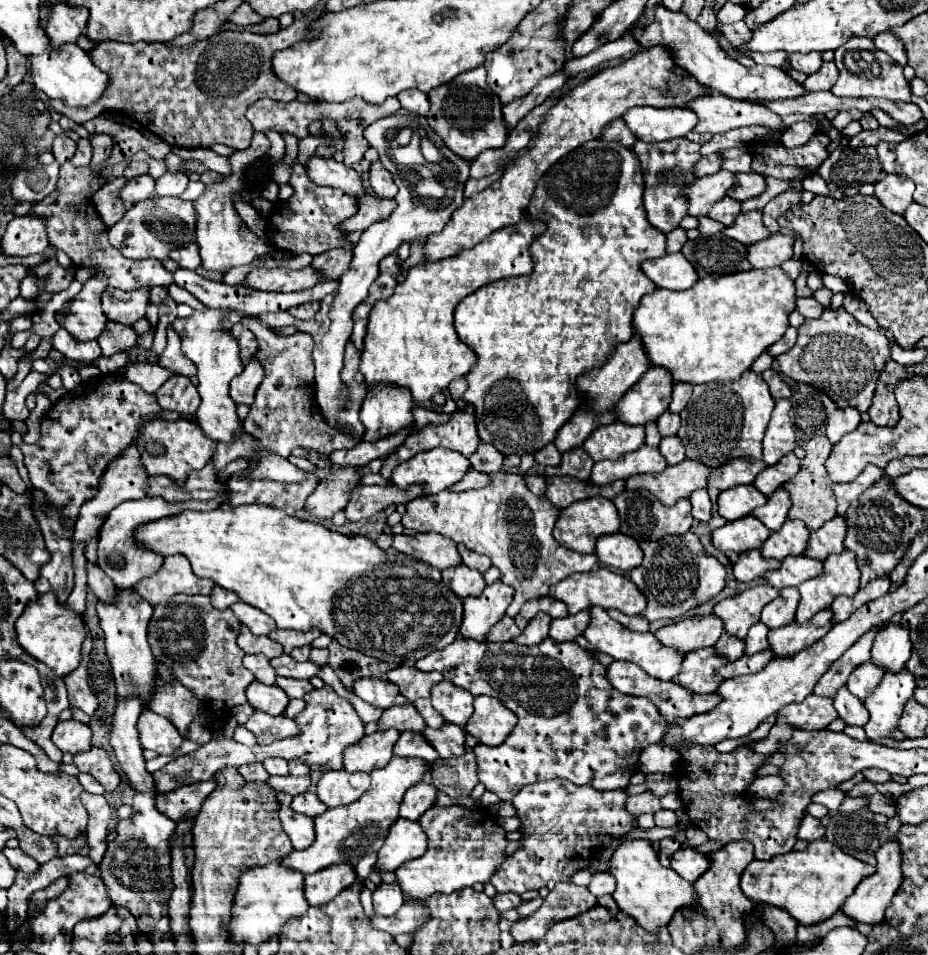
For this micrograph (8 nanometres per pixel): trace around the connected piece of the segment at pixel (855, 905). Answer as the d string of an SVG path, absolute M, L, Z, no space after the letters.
M886 840L878 850L876 850L876 874L864 878L864 882L860 882L860 886L856 888L856 892L852 894L852 898L848 898L842 906L842 912L858 922L866 922L866 924L878 924L880 920L884 920L884 910L888 908L892 894L896 892L896 888L900 886L900 842L894 840Z

